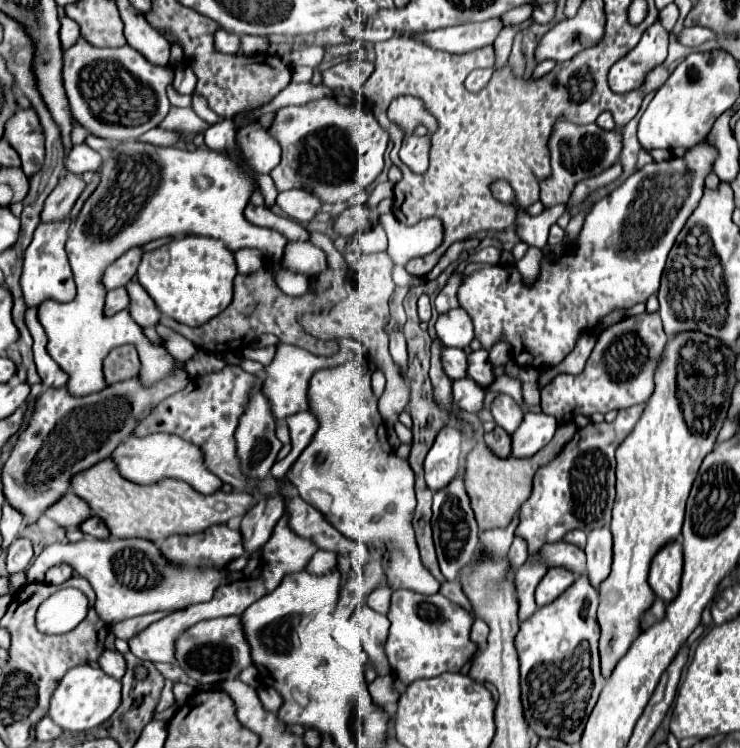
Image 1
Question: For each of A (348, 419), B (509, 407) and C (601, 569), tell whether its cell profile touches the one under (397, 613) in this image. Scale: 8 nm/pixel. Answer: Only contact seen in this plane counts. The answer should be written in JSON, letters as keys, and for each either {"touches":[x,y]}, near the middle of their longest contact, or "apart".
{"A":{"touches":[415,592]},"B":"apart","C":"apart"}

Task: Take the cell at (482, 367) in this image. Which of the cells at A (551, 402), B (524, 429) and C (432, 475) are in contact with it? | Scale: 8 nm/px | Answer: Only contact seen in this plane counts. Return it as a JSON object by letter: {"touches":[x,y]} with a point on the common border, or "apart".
{"A":"apart","B":"apart","C":"apart"}

